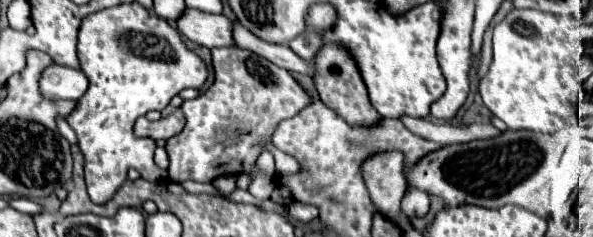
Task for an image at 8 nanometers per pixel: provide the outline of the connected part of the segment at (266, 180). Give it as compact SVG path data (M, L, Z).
M257 175L253 179L253 183L249 185L249 193L259 199L259 201L265 201L269 199L269 195L273 193L273 187L275 187L275 179L271 175Z

